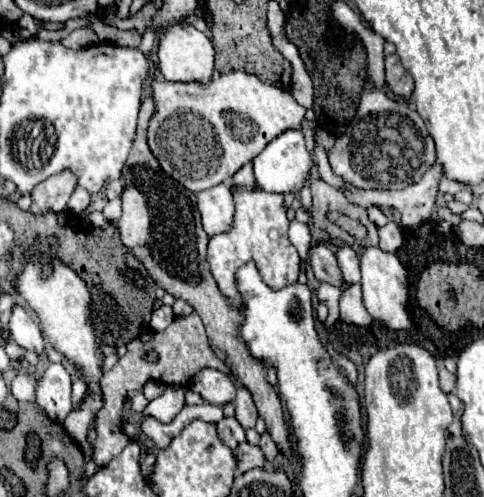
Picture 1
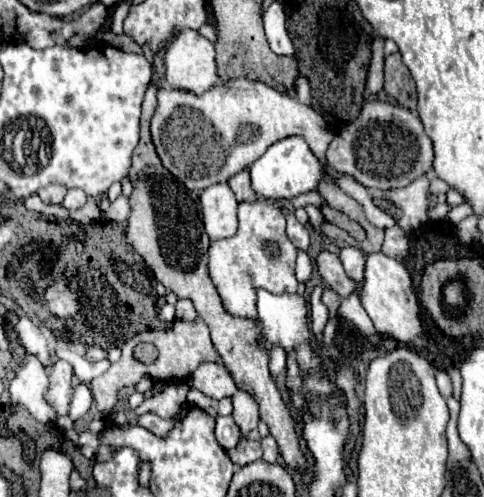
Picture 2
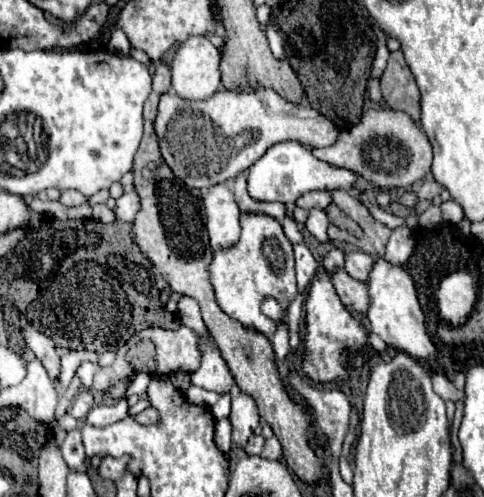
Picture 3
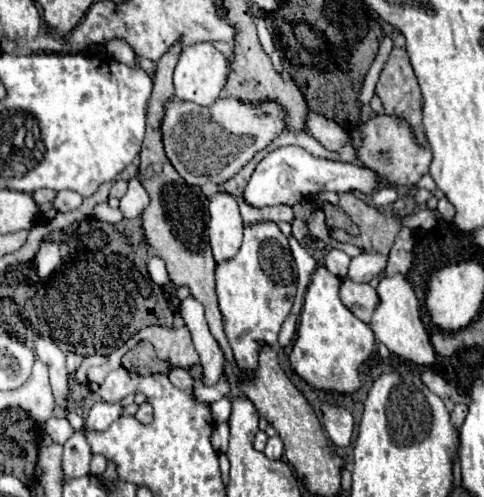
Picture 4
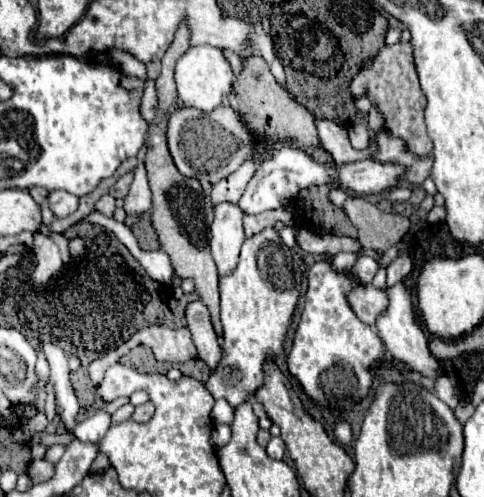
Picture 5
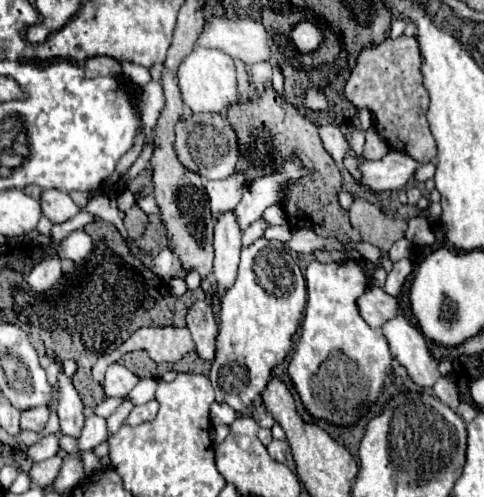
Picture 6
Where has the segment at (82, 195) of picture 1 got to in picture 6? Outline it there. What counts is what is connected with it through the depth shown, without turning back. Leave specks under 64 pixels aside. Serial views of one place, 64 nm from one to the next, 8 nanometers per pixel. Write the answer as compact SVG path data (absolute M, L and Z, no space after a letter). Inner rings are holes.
M44 190L40 198L42 212L52 220L52 222L66 222L72 216L78 214L78 206L72 202L72 198L66 192L60 190Z

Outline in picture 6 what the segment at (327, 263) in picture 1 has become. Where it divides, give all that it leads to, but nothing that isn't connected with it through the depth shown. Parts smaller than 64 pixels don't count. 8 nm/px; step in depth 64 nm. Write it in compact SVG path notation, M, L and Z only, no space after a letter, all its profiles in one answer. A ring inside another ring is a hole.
M368 288L358 300L358 312L370 328L380 328L388 318L396 314L396 298L388 296L382 288Z

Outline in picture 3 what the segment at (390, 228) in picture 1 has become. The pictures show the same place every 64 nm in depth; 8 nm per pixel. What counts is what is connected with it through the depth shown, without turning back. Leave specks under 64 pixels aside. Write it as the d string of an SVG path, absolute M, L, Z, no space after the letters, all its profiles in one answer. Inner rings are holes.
M404 226L400 228L394 228L390 238L388 238L388 244L386 244L386 252L384 252L384 258L392 264L404 264L410 254L414 250L414 238L412 238L412 232Z

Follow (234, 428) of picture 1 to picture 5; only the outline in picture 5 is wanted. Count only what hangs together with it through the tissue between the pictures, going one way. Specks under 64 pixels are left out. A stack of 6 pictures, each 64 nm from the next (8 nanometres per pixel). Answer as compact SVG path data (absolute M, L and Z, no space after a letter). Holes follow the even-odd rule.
M228 424L214 426L214 430L212 430L212 446L218 450L218 448L226 446L228 440L230 440L230 426Z

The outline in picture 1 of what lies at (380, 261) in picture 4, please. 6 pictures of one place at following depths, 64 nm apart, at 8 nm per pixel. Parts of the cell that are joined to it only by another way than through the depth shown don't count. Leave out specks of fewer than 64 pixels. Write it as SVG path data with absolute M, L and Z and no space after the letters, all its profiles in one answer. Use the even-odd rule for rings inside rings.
M344 246L344 248L336 250L336 260L340 264L342 280L346 284L350 284L350 286L356 284L360 280L360 260L358 260L358 254L350 246Z

